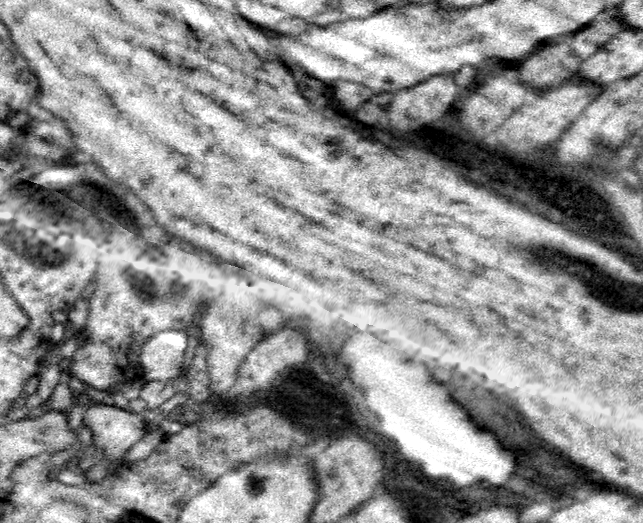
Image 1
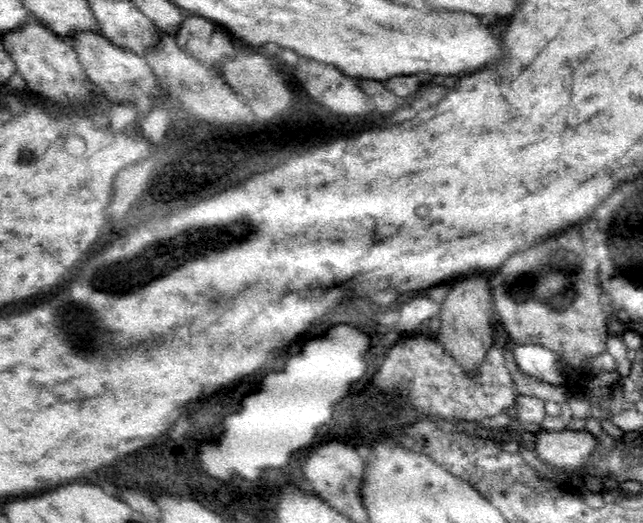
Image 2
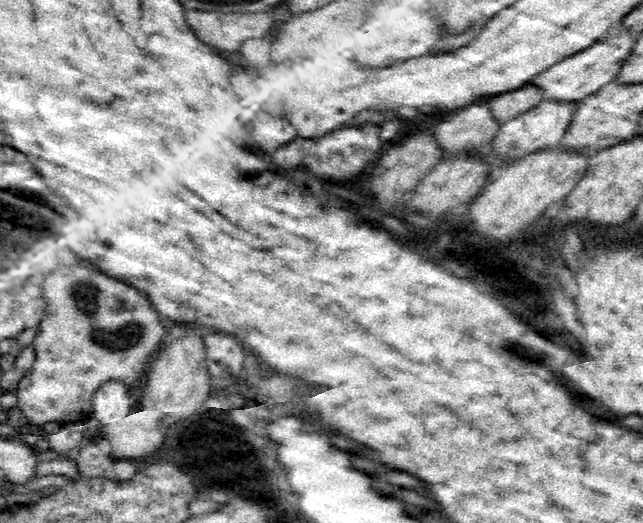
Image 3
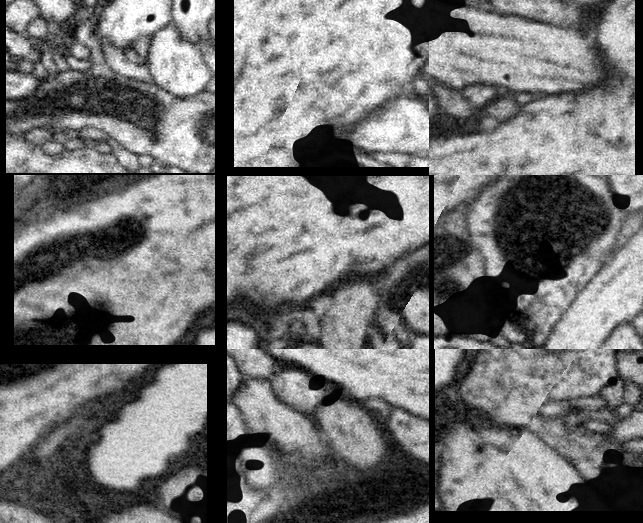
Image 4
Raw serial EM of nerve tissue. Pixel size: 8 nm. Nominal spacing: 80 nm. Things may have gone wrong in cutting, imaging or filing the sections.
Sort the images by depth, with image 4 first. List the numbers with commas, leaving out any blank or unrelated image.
4, 2, 1, 3

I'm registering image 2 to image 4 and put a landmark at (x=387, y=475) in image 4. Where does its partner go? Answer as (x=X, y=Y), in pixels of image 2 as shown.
(x=291, y=116)

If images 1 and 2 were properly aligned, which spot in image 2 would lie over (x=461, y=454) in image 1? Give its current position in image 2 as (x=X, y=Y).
(x=229, y=458)

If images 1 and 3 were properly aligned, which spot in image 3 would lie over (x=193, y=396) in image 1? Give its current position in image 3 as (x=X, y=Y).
(x=102, y=442)

